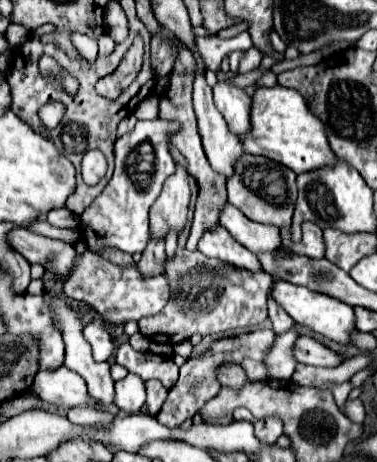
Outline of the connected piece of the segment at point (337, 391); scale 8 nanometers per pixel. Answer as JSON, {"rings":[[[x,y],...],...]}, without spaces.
{"rings":[[[344,382],[344,384],[326,384],[326,386],[320,386],[320,388],[322,390],[330,390],[338,408],[343,411],[344,404],[348,398],[348,392],[352,390],[352,384],[350,382]]]}

